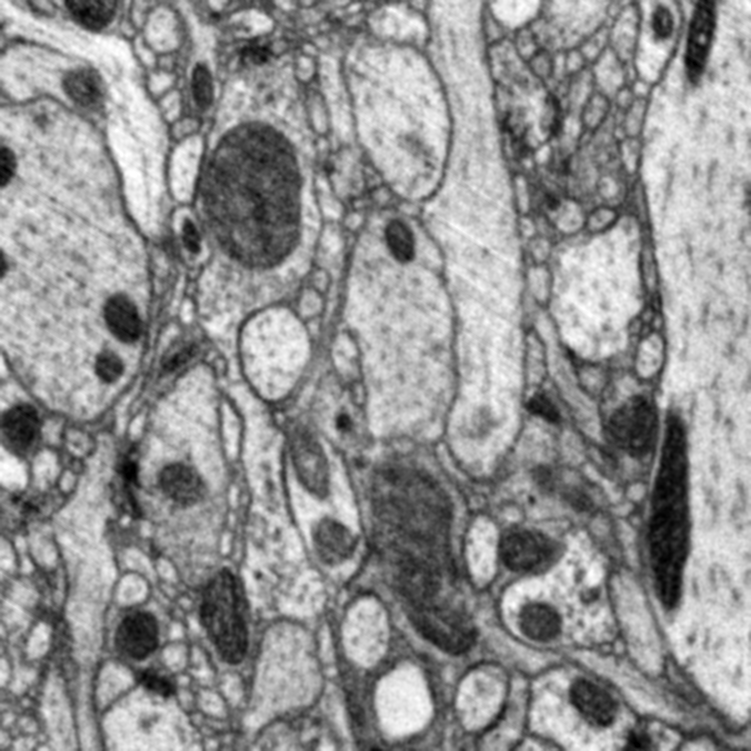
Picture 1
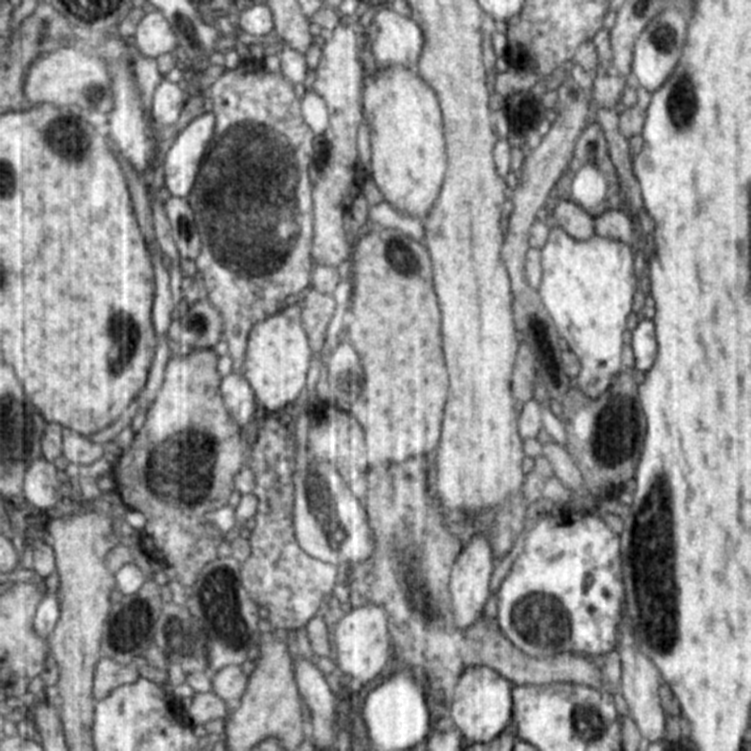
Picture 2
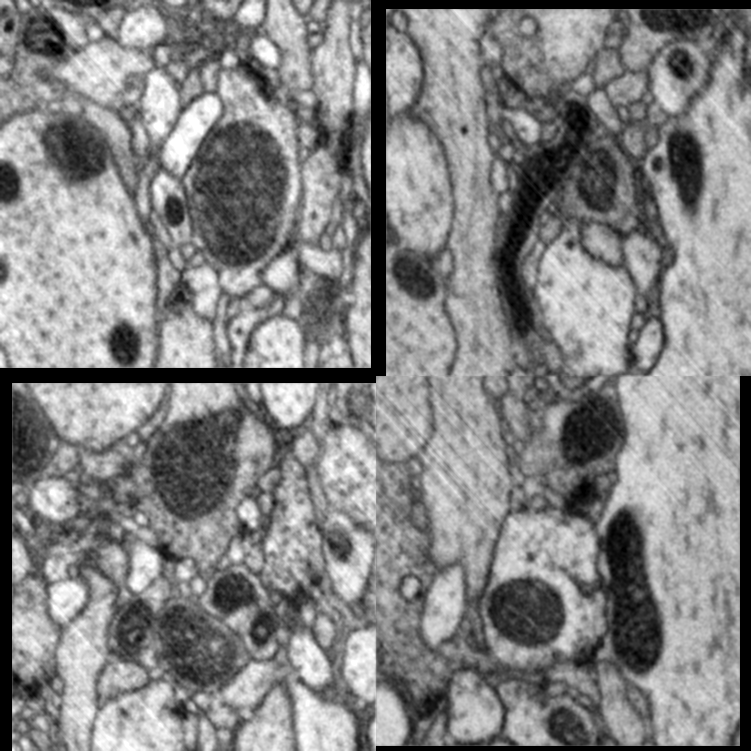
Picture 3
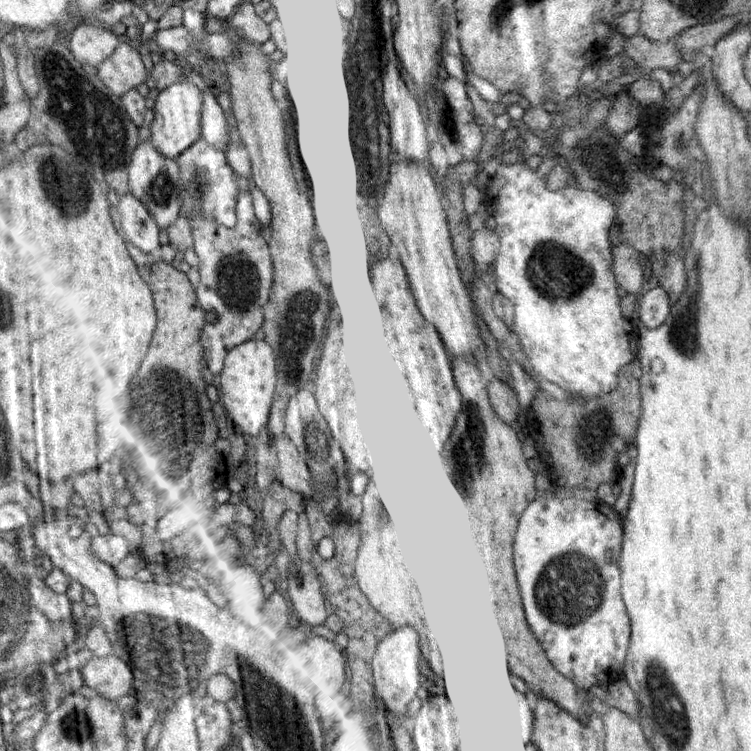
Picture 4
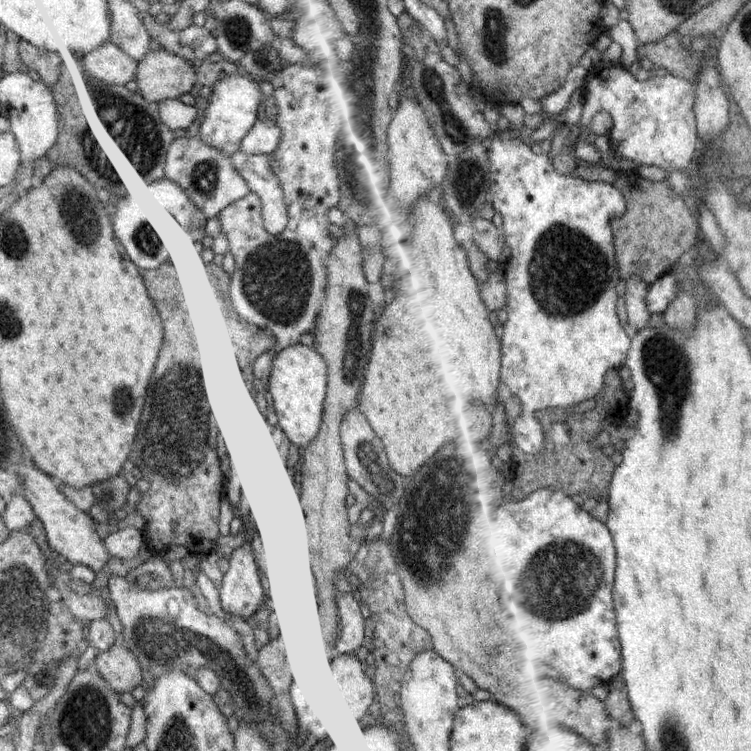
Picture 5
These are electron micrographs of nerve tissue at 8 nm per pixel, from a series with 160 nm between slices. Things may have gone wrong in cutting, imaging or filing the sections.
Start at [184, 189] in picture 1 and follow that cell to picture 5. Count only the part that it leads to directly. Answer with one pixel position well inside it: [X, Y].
[233, 111]

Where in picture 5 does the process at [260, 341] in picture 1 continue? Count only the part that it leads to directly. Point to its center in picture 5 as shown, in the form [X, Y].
[298, 380]

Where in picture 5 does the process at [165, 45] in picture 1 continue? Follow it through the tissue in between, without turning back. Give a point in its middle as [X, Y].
[110, 65]

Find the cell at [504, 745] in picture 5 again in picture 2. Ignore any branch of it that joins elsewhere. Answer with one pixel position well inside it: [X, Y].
[482, 707]

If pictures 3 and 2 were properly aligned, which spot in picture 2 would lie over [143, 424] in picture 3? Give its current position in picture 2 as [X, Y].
[132, 417]

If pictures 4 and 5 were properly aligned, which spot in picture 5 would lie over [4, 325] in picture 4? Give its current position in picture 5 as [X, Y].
[9, 324]

